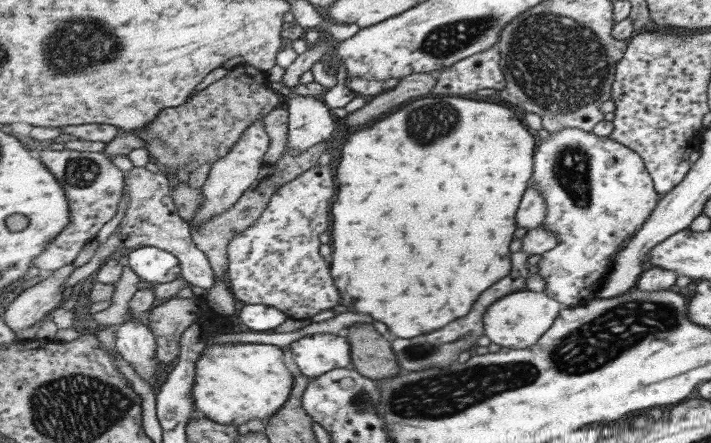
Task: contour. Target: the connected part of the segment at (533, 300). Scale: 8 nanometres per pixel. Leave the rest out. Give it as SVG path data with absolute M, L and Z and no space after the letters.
M519 291L503 298L487 309L486 335L493 343L509 349L527 349L533 346L554 325L555 319L566 308L546 291Z

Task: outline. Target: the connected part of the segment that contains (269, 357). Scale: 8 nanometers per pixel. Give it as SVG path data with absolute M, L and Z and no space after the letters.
M209 344L196 362L193 396L197 410L204 412L207 419L224 425L243 424L253 418L270 420L290 400L294 390L295 378L283 356L285 349L273 344Z

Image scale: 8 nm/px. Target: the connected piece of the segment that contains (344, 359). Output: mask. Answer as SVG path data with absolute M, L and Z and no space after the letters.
M315 333L297 339L289 345L289 351L300 372L315 379L340 368L352 368L352 348L345 334Z

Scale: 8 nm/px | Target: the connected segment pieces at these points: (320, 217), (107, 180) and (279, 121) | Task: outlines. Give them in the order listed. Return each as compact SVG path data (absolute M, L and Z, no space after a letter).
M328 165L315 166L282 186L273 195L269 206L254 226L245 233L235 235L228 249L230 263L227 266L227 277L231 283L230 290L238 300L247 305L272 306L282 310L290 318L299 320L313 318L323 310L331 310L339 304L344 304L341 292L333 280L331 266L327 266L327 261L319 254L321 248L319 236L329 228L331 204L335 196L337 196L337 184L333 168Z
M48 148L40 152L43 163L57 176L59 182L66 189L67 198L70 201L71 220L70 224L63 229L62 234L51 246L47 248L39 258L35 259L34 265L37 271L50 273L62 269L75 259L87 246L89 240L95 240L99 230L117 216L119 202L126 185L126 176L121 168L117 168L104 151L78 152L75 150L62 149L51 150Z
M285 108L274 109L266 118L267 134L271 138L271 146L263 159L266 166L277 163L286 152L289 141L290 113Z

